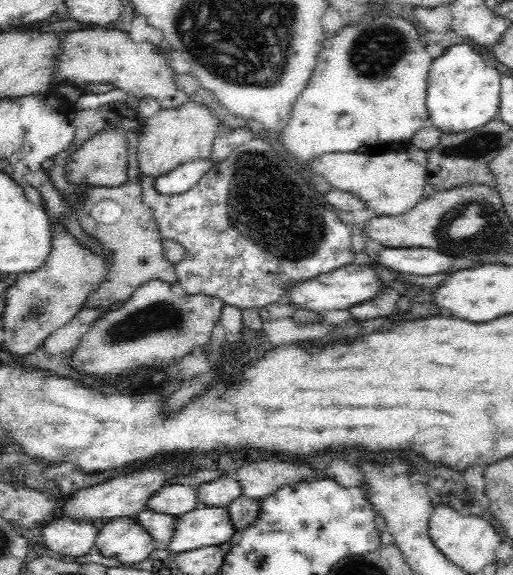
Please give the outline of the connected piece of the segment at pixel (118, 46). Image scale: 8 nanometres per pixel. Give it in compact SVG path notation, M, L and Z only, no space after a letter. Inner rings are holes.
M73 30L64 38L64 51L58 54L56 82L81 88L89 84L112 84L140 99L154 97L162 109L173 109L190 102L177 88L176 74L161 50L149 42L134 42L122 30Z

